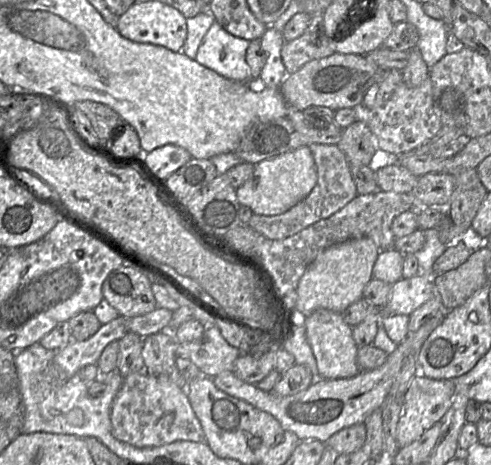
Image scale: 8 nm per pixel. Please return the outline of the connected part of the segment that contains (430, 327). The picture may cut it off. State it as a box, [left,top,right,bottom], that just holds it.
[213,311,446,443]

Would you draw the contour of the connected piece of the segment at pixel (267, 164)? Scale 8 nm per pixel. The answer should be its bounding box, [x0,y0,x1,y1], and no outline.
[236,146,317,216]

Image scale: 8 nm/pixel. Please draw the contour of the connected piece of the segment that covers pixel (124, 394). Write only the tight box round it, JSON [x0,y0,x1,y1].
[110,369,205,448]

